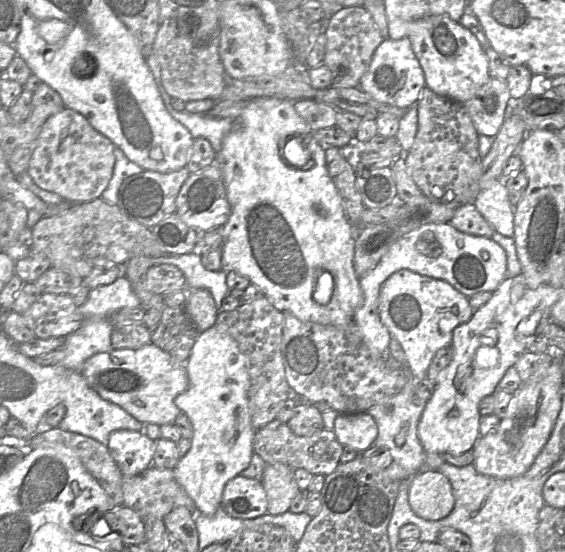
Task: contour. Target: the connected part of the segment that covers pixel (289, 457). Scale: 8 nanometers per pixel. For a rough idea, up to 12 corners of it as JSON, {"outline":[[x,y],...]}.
{"outline":[[274,419],[256,431],[253,451],[327,476],[343,446],[333,430],[294,434]]}

